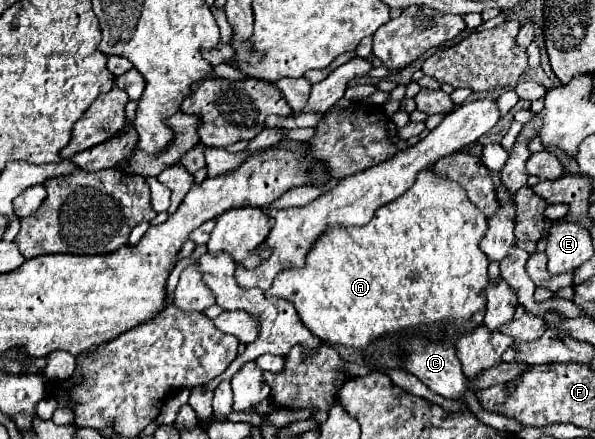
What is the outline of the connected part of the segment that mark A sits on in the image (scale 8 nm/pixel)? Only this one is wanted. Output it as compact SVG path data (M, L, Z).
M422 170L410 190L378 208L366 226L328 226L306 254L306 266L282 270L264 294L292 302L302 324L322 342L354 348L366 348L374 338L420 322L470 320L486 306L484 290L490 282L488 258L478 246L484 232L486 216L472 206L466 190L450 178L438 178L434 170Z

